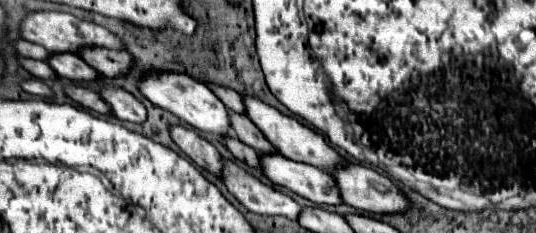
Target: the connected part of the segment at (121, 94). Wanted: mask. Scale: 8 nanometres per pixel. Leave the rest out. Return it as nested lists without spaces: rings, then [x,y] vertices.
[[[105,88],[101,90],[101,98],[113,108],[113,116],[119,120],[135,124],[143,124],[147,120],[145,106],[135,96],[121,88]]]

